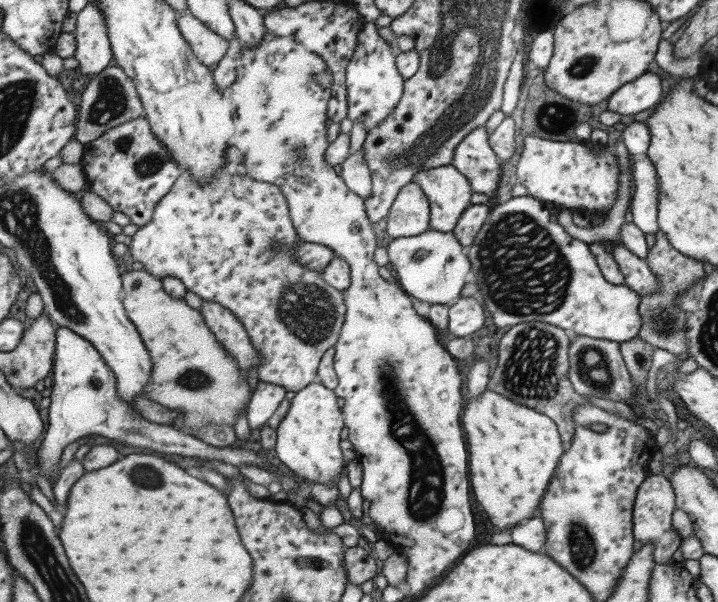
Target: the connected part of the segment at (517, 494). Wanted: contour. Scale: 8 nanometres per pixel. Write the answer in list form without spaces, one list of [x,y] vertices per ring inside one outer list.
[[[495,392],[470,397],[460,416],[467,439],[469,484],[475,502],[497,528],[533,518],[558,458],[564,451],[556,424],[525,405],[513,404]]]

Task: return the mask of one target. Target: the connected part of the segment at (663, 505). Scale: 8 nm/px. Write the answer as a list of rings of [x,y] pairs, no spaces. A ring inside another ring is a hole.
[[[647,475],[637,487],[632,506],[632,536],[642,544],[653,543],[653,563],[669,562],[675,548],[679,547],[679,538],[670,523],[674,510],[674,492],[670,482],[662,475]]]

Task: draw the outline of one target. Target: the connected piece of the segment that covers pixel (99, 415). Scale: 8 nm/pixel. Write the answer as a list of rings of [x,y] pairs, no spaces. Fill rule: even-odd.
[[[60,326],[60,327],[58,327],[58,328],[57,328],[57,329],[55,329],[55,344],[54,344],[54,357],[53,357],[53,362],[52,362],[52,367],[51,367],[51,380],[53,380],[53,384],[52,384],[52,387],[51,387],[51,393],[50,393],[50,395],[49,395],[49,396],[48,396],[48,397],[49,397],[49,400],[50,400],[50,402],[49,402],[49,406],[48,406],[48,408],[47,408],[47,429],[46,429],[46,430],[45,430],[45,433],[44,433],[44,434],[43,434],[43,440],[41,440],[41,445],[40,445],[40,446],[39,446],[39,448],[37,448],[37,451],[36,451],[36,458],[35,458],[35,464],[36,464],[36,466],[37,466],[37,470],[38,470],[38,472],[39,472],[39,474],[43,474],[43,476],[45,476],[45,478],[47,478],[47,479],[49,479],[49,480],[50,480],[50,478],[53,478],[53,477],[54,477],[54,476],[55,476],[55,474],[57,474],[57,473],[59,473],[59,472],[60,472],[60,469],[59,469],[59,465],[58,465],[58,464],[59,464],[59,458],[61,458],[61,451],[62,451],[62,450],[63,450],[63,448],[65,448],[65,446],[67,446],[67,444],[71,444],[71,442],[73,442],[73,441],[75,441],[75,440],[77,440],[77,438],[79,438],[79,437],[81,437],[81,436],[89,436],[89,435],[91,435],[91,434],[99,434],[99,436],[103,436],[103,437],[105,437],[105,438],[107,438],[107,439],[109,439],[109,440],[114,440],[114,441],[115,441],[115,442],[119,442],[119,444],[122,444],[122,445],[125,445],[125,446],[133,446],[133,448],[138,448],[138,450],[139,450],[139,451],[141,451],[141,452],[149,452],[149,453],[151,453],[151,454],[158,454],[158,455],[159,455],[159,456],[163,456],[163,457],[165,457],[165,458],[171,458],[171,459],[172,459],[172,460],[178,460],[178,459],[180,459],[180,458],[182,458],[182,457],[186,457],[186,456],[187,456],[187,457],[188,457],[188,458],[189,458],[189,460],[194,460],[194,459],[195,459],[195,458],[206,458],[206,459],[207,459],[207,460],[208,460],[208,461],[209,461],[209,460],[210,460],[210,462],[211,462],[211,461],[213,461],[213,460],[216,460],[216,461],[221,461],[221,462],[227,462],[227,463],[229,463],[229,464],[232,464],[232,465],[233,465],[233,466],[236,466],[236,467],[238,467],[238,468],[239,468],[239,467],[240,467],[240,464],[245,464],[245,463],[247,463],[247,464],[248,464],[248,465],[255,465],[255,466],[258,466],[258,467],[259,467],[259,468],[262,468],[262,469],[265,469],[265,470],[268,470],[268,471],[269,471],[269,472],[272,472],[272,473],[275,473],[275,474],[276,474],[276,475],[279,475],[279,476],[284,476],[284,475],[282,475],[282,474],[277,474],[277,473],[276,473],[276,472],[275,472],[275,467],[273,467],[273,466],[272,466],[272,465],[271,465],[271,464],[270,464],[270,463],[269,463],[269,461],[267,461],[267,459],[265,459],[265,455],[263,455],[263,453],[262,453],[262,456],[258,456],[258,455],[257,455],[257,454],[256,454],[256,453],[253,453],[253,452],[251,452],[251,451],[247,451],[247,450],[245,450],[245,449],[242,449],[242,448],[241,448],[241,449],[240,449],[240,448],[238,448],[238,449],[236,449],[236,448],[235,448],[235,449],[234,449],[234,447],[232,447],[232,446],[231,446],[231,447],[229,447],[229,448],[226,448],[226,447],[213,447],[213,446],[212,446],[212,445],[209,445],[209,444],[206,444],[206,443],[205,443],[205,442],[203,442],[203,441],[201,441],[201,440],[200,440],[200,439],[197,439],[197,437],[194,437],[194,436],[193,436],[193,435],[188,435],[188,434],[185,434],[185,433],[183,433],[183,432],[181,432],[181,431],[178,431],[178,430],[176,430],[176,429],[173,429],[173,427],[172,427],[172,426],[171,426],[171,425],[164,425],[164,424],[159,424],[159,423],[153,423],[153,422],[149,422],[149,421],[147,421],[147,420],[145,420],[145,419],[143,419],[143,418],[142,418],[142,417],[141,417],[141,415],[139,415],[139,413],[137,413],[137,411],[135,411],[135,409],[133,409],[133,407],[131,407],[131,405],[129,405],[129,404],[126,404],[126,402],[124,402],[124,400],[120,400],[120,398],[119,398],[119,397],[118,397],[118,394],[117,394],[117,391],[116,391],[116,386],[115,386],[115,379],[114,379],[114,376],[113,376],[113,373],[112,373],[112,372],[111,372],[111,370],[109,370],[109,367],[108,367],[108,366],[107,366],[107,365],[106,365],[106,364],[105,364],[105,363],[104,363],[104,362],[103,362],[103,359],[102,359],[102,358],[101,358],[101,355],[100,355],[100,354],[99,354],[99,353],[98,353],[98,352],[97,352],[97,351],[96,351],[96,350],[95,350],[95,349],[94,349],[94,348],[93,348],[93,345],[92,345],[92,344],[91,344],[91,343],[90,343],[90,342],[89,342],[89,341],[88,341],[88,340],[85,340],[85,339],[84,339],[84,338],[81,338],[81,337],[79,337],[79,336],[78,336],[78,335],[77,335],[77,334],[74,334],[74,333],[73,333],[73,332],[71,332],[71,330],[69,330],[69,329],[68,329],[68,328],[63,328],[63,327],[62,327],[62,326]]]

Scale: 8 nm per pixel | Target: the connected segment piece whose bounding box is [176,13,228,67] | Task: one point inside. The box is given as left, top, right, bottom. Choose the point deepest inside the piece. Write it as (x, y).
(208, 48)

